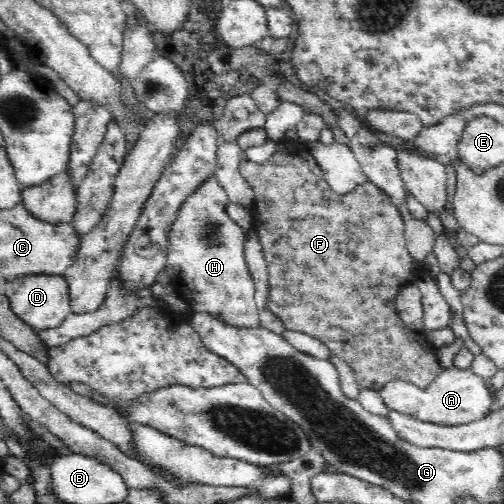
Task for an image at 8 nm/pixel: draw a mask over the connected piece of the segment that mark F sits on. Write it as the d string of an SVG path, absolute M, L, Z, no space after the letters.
M283 137L276 144L274 154L262 164L253 163L244 158L240 161L239 171L245 181L254 192L254 205L251 213L254 217L254 229L257 231L269 272L269 295L266 307L270 309L284 323L287 330L303 332L322 341L334 355L338 355L355 372L355 378L359 389L380 390L384 384L393 381L405 381L418 386L420 389L427 388L444 370L439 363L437 349L425 335L425 330L411 330L408 328L396 308L395 298L404 285L414 285L417 280L428 276L424 273L424 263L415 262L409 253L406 237L404 236L405 226L399 207L394 204L390 197L373 182L366 181L359 184L348 194L338 194L332 190L329 182L326 181L324 173L314 155L310 152L309 144L302 141L292 141Z

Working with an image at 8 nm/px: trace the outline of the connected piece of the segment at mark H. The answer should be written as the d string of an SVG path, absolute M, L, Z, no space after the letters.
M212 175L206 182L200 183L183 199L170 230L166 232L167 260L166 272L171 278L179 294L185 298L192 312L209 312L224 322L234 326L259 326L259 308L255 301L255 284L250 277L244 250L246 233L237 222L227 213L230 203L226 191Z

